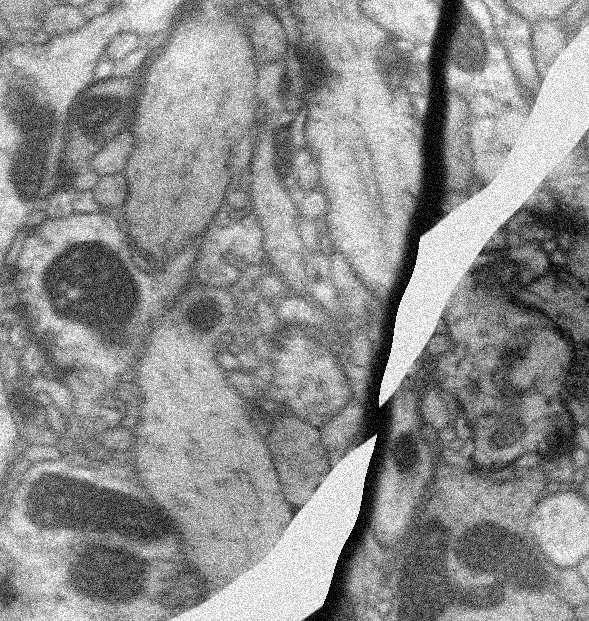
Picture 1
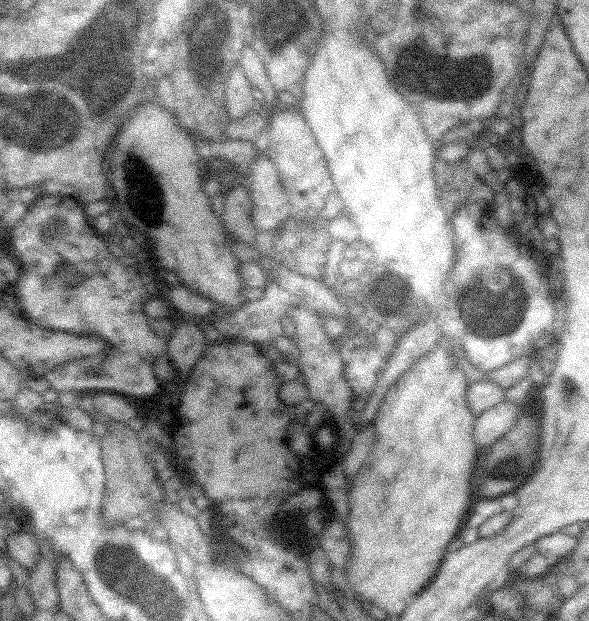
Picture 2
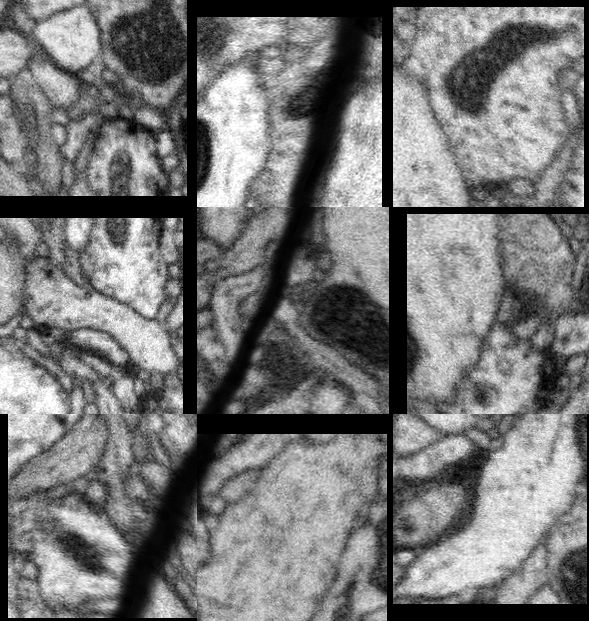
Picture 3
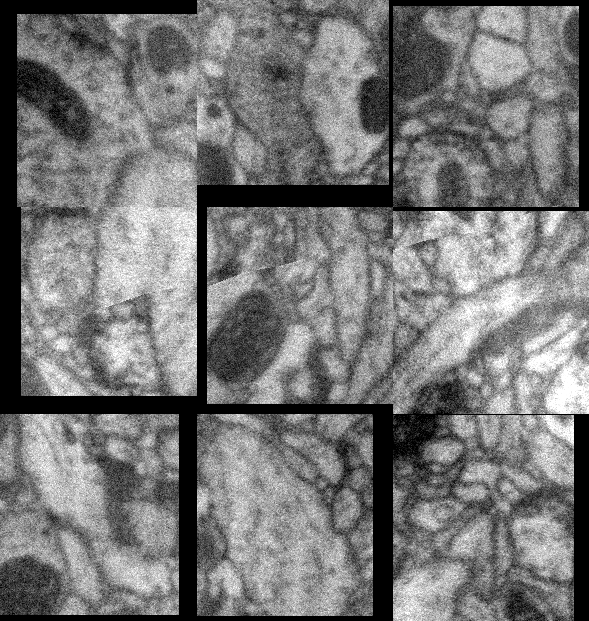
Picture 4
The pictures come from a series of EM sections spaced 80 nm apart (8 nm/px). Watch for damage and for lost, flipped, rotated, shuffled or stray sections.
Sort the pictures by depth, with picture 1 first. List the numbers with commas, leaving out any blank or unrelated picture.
1, 2, 3, 4

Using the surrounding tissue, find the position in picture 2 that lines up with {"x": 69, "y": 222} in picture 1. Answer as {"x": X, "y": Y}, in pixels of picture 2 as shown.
{"x": 520, "y": 354}

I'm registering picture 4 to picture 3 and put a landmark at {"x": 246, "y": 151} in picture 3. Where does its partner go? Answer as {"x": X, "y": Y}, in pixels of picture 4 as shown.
{"x": 320, "y": 111}

